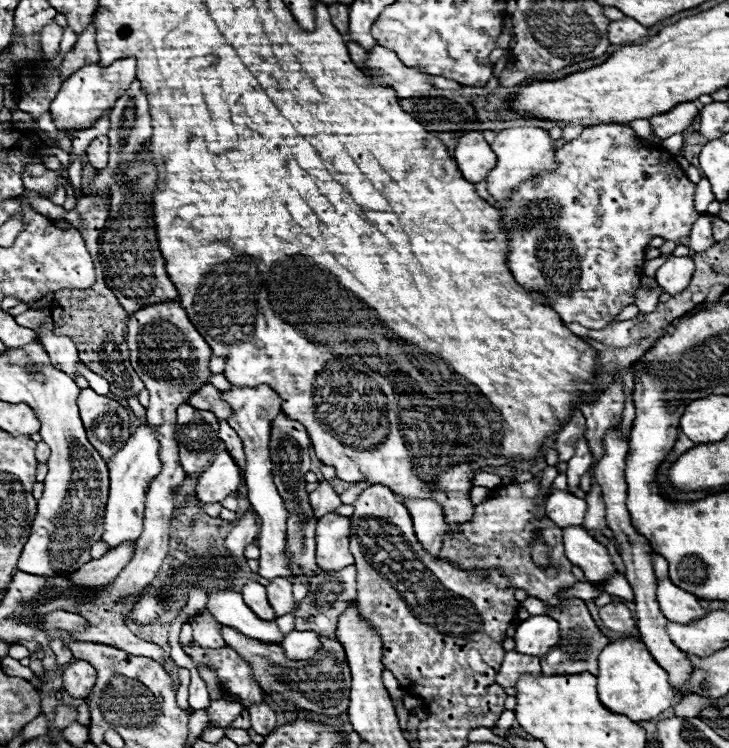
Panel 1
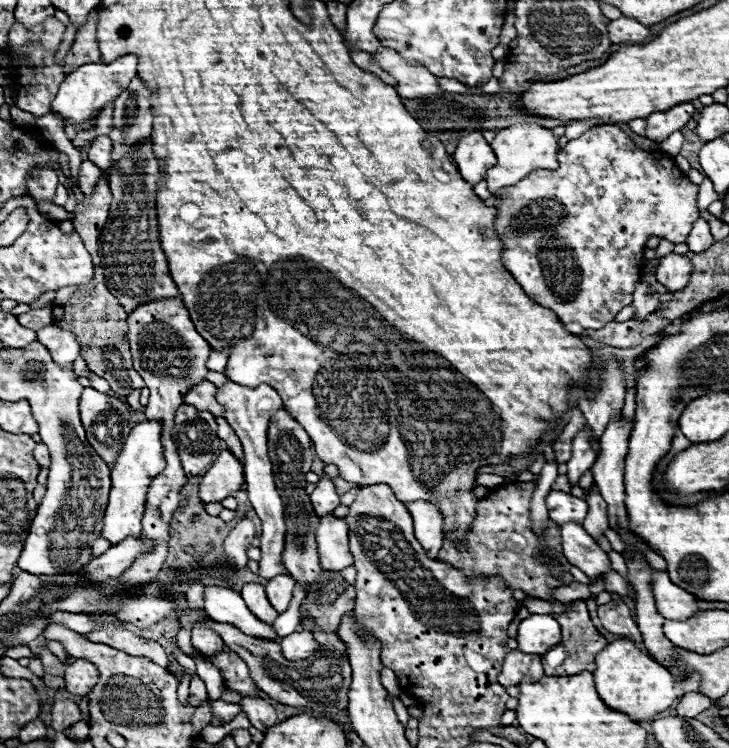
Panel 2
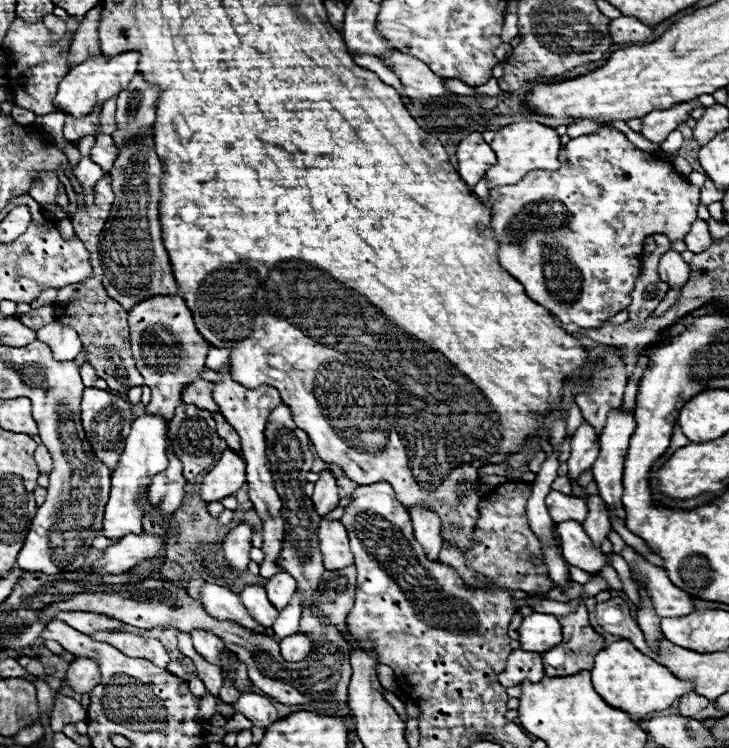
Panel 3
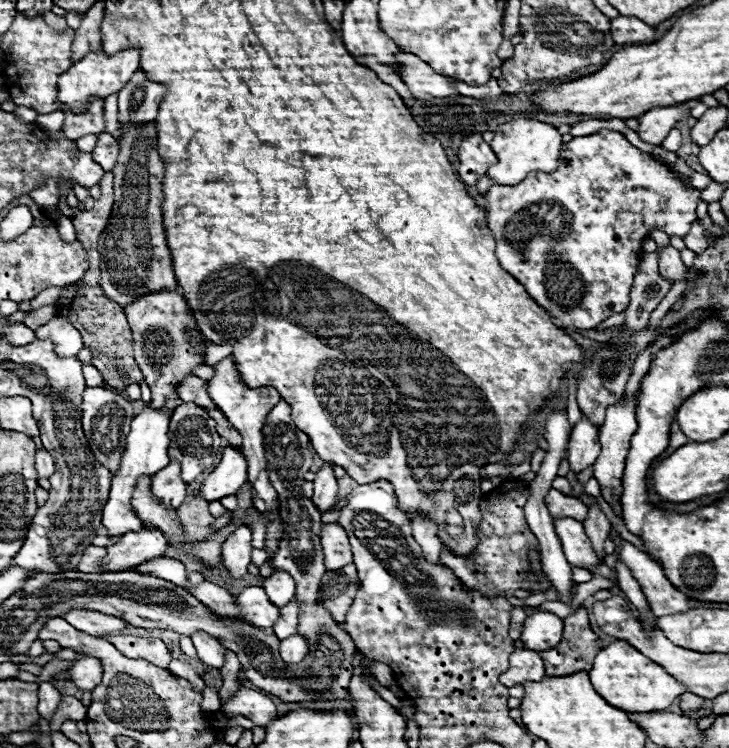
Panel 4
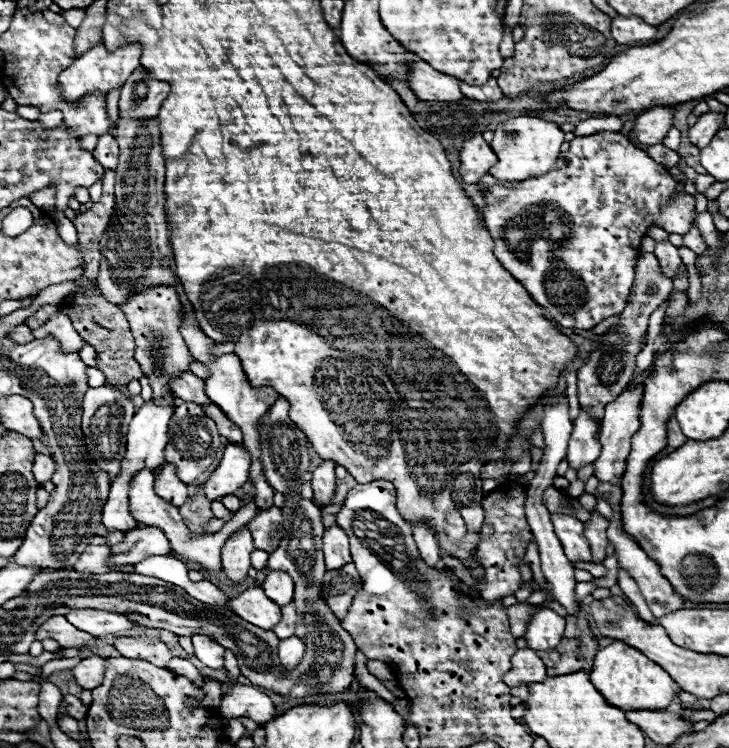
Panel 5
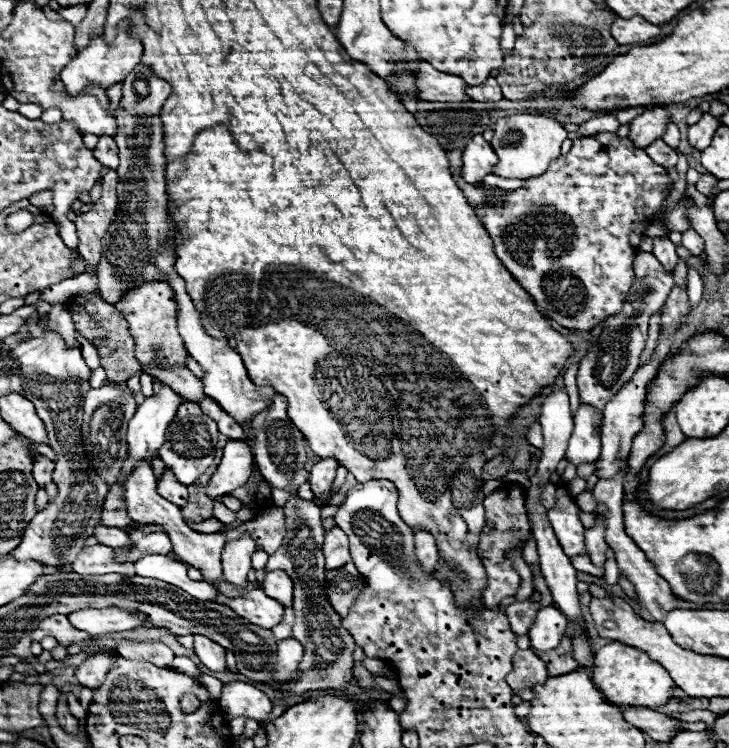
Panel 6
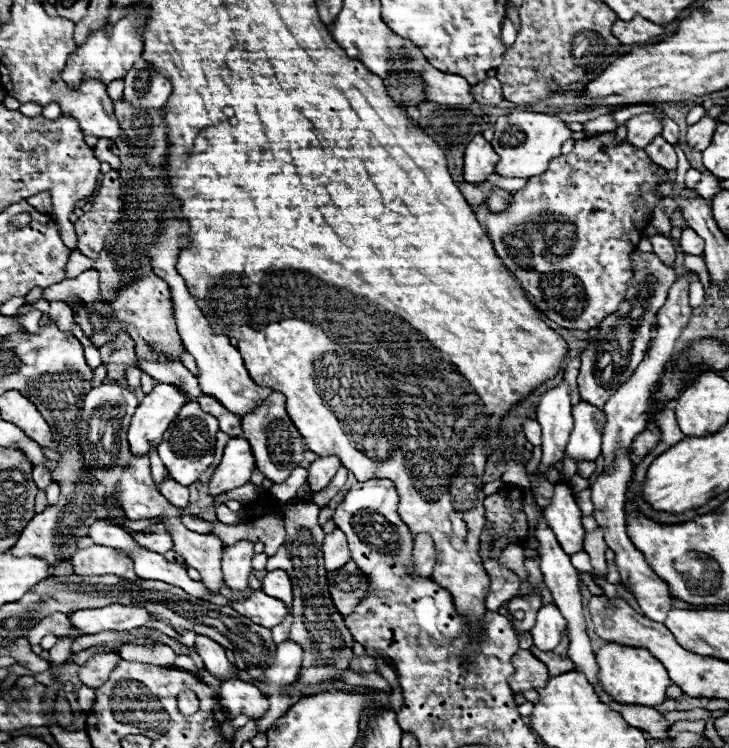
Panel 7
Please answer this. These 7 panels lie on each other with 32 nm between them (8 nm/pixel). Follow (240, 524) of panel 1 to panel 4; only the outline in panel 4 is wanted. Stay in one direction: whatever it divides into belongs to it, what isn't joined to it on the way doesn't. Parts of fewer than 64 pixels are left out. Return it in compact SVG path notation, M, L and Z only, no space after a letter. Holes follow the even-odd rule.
M246 524L238 526L224 540L224 546L222 546L224 566L230 570L234 578L242 578L242 574L246 574L246 568L250 564L250 552L252 552L250 542L252 542L252 532Z

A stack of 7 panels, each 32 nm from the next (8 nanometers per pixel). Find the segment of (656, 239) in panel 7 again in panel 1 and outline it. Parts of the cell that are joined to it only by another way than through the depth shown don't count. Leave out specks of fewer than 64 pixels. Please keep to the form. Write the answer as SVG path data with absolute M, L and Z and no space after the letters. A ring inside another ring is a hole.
M670 256L656 272L656 282L664 288L666 294L676 296L688 288L688 282L692 278L694 262L692 258L676 258Z

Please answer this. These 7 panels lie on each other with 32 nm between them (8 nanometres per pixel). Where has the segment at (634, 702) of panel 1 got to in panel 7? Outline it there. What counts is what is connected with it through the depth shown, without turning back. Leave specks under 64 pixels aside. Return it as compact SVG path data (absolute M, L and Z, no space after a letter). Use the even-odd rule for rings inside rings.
M610 642L596 652L596 662L598 662L598 682L614 702L652 708L666 702L666 688L672 684L672 680L668 678L664 666L656 658L652 658L648 650Z

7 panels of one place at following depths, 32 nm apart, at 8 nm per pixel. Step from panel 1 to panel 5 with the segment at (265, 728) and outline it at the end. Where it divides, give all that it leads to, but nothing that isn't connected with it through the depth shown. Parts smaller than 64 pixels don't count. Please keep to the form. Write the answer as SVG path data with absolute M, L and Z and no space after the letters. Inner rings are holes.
M236 684L228 694L222 698L220 714L224 718L250 718L260 726L266 726L274 718L274 702L258 688Z

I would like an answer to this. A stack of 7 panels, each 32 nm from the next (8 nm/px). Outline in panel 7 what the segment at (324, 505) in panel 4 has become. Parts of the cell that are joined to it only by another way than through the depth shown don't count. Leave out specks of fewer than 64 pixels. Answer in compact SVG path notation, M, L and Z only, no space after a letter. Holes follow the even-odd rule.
M326 456L326 458L318 458L316 462L312 462L308 468L308 484L310 484L312 492L316 494L316 492L324 490L332 482L332 478L340 466L342 464L336 456Z

